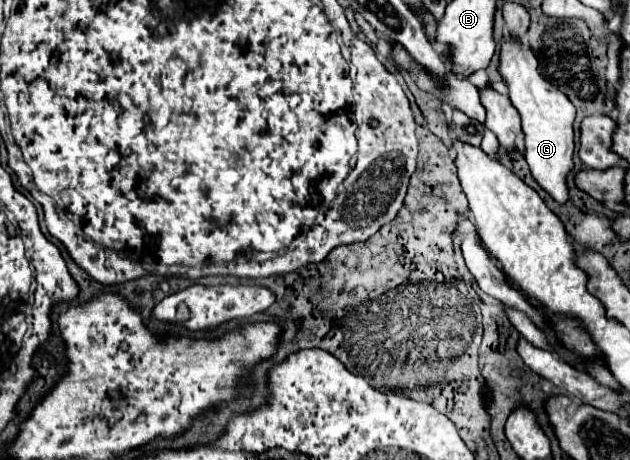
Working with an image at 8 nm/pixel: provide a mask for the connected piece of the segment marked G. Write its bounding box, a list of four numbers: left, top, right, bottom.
[498,37,576,203]

